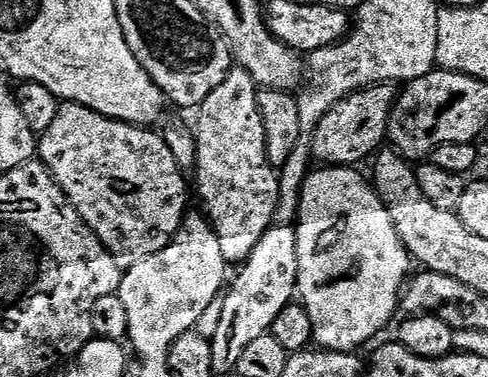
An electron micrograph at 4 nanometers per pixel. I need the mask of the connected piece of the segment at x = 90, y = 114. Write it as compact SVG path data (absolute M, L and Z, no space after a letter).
M64 103L61 104L58 115L54 118L54 123L50 123L50 127L46 127L46 131L39 134L38 137L39 160L50 170L52 178L56 180L58 187L62 187L62 191L68 196L70 203L78 211L78 215L82 215L82 219L90 227L90 231L94 231L94 235L98 235L98 239L107 247L110 255L114 255L114 259L120 264L121 270L124 271L134 267L136 263L140 263L148 256L152 256L166 248L179 231L184 222L185 214L190 209L190 206L188 206L190 185L189 182L188 185L184 182L185 170L181 169L179 163L174 159L174 151L170 151L170 147L164 142L163 136L159 132L152 132L156 131L143 125L131 125L125 121L115 121L106 115L88 109L85 105Z

